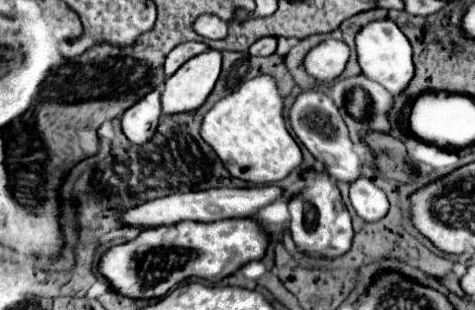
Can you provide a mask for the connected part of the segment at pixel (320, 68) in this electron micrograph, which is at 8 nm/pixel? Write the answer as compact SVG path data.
M326 39L318 47L314 47L306 59L304 67L310 75L314 75L318 81L336 81L350 59L350 47L336 39Z

